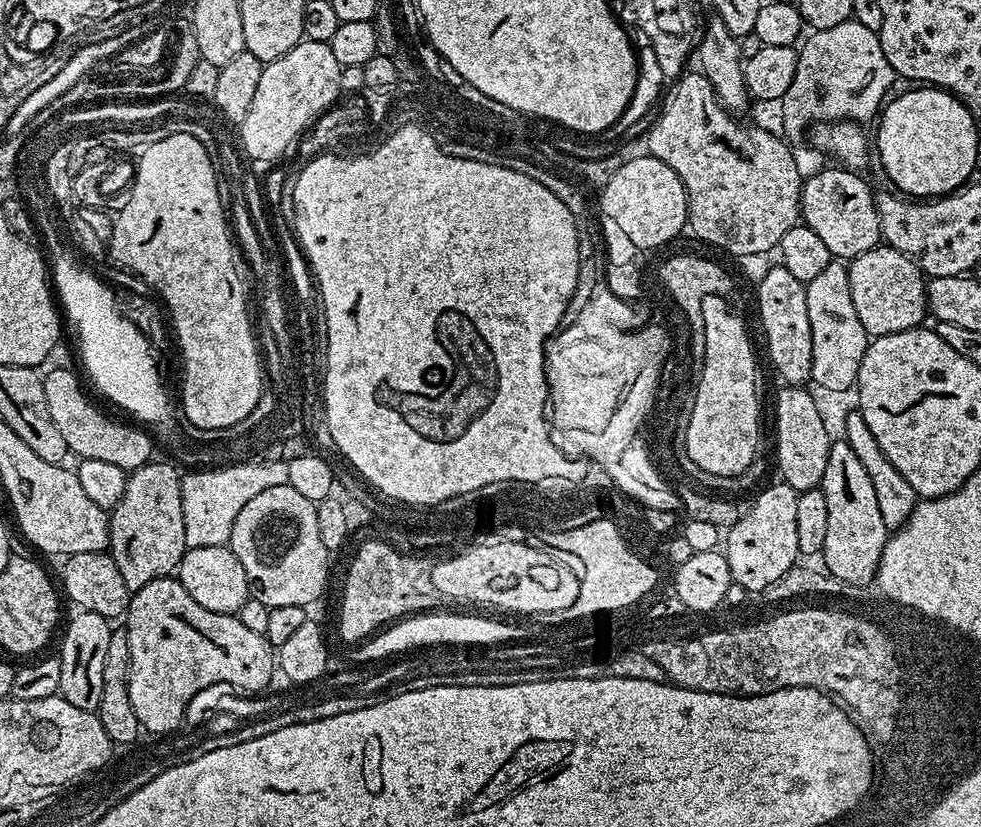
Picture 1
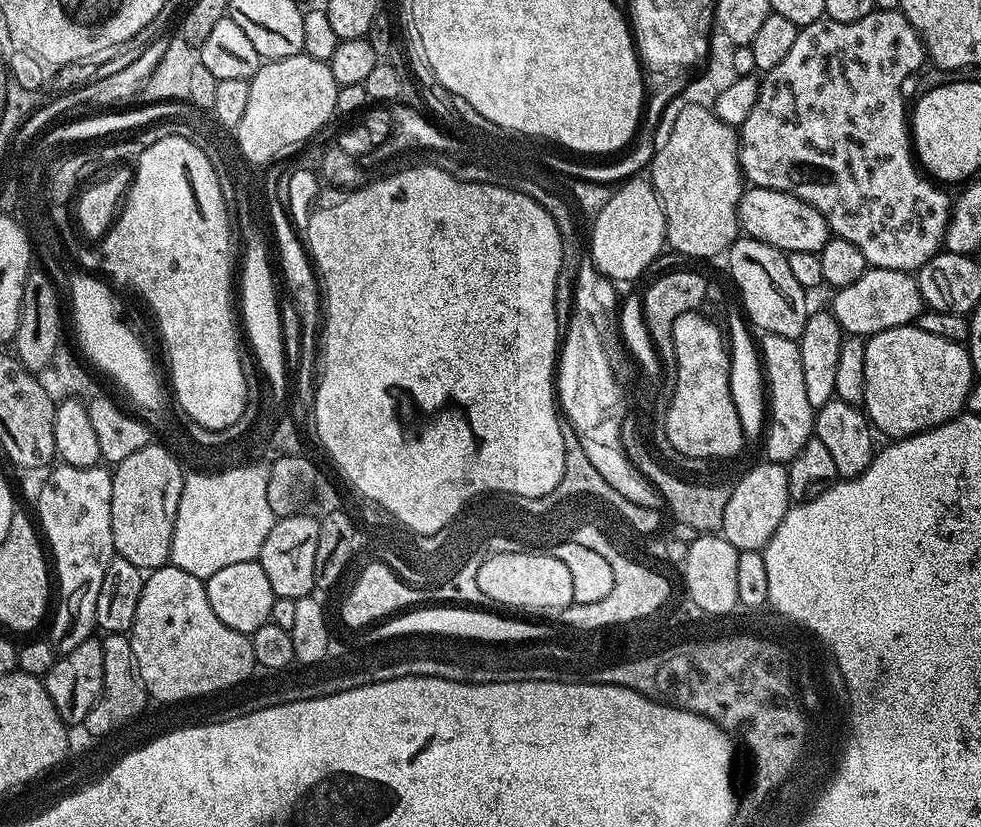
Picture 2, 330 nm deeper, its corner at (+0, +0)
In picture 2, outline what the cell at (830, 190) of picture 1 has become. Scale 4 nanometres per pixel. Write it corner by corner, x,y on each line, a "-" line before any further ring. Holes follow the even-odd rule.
748,186
741,191
738,201
738,224
749,237
761,240
771,247
779,248
785,254
789,252
815,252
818,254
830,238
826,218
817,208
810,206
805,200
798,199
797,196
791,196
789,192
779,192
773,188

